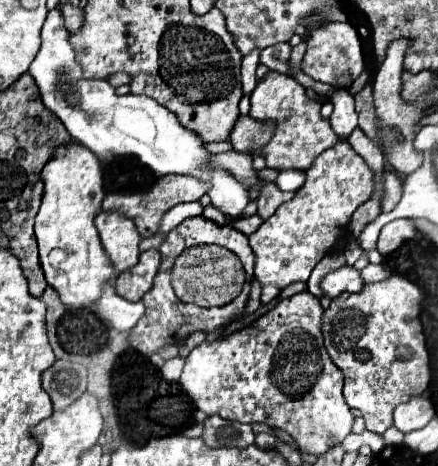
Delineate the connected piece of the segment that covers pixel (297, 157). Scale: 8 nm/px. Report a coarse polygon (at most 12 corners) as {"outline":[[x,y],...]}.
{"outline":[[268,73],[250,117],[276,123],[250,155],[306,171],[338,137],[322,103],[290,75]]}

